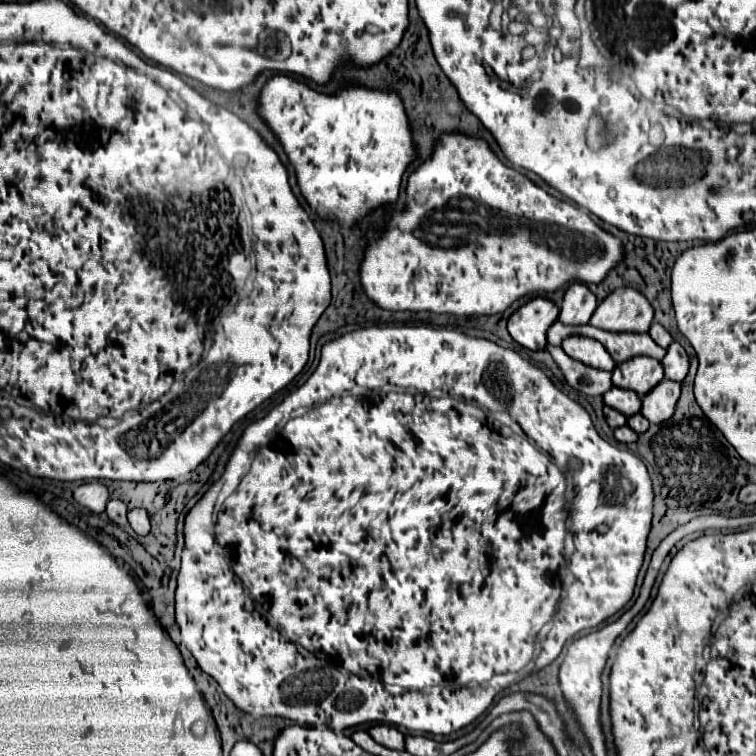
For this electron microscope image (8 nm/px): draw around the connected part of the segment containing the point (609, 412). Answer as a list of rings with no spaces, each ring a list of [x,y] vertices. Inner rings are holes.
[[[604,406],[604,416],[606,416],[606,422],[610,424],[610,428],[618,428],[618,426],[626,424],[626,416],[622,416],[622,412],[618,412],[610,406]]]

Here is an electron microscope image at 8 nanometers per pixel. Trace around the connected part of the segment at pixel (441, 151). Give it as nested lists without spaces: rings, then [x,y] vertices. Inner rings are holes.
[[[446,134],[442,136],[442,140],[438,142],[434,154],[430,160],[426,160],[414,174],[410,174],[408,178],[408,188],[406,188],[406,198],[408,198],[408,206],[402,212],[396,212],[392,216],[392,220],[388,222],[388,228],[380,234],[374,234],[370,230],[370,244],[366,248],[366,258],[362,262],[362,286],[364,292],[368,294],[370,300],[374,300],[380,308],[386,310],[412,310],[412,312],[420,312],[420,310],[428,310],[428,312],[438,312],[438,314],[456,314],[456,316],[464,316],[464,314],[496,314],[506,310],[512,302],[516,302],[520,296],[524,294],[546,294],[546,292],[554,292],[560,286],[568,286],[572,280],[574,282],[602,282],[604,276],[608,274],[610,268],[616,266],[616,262],[622,258],[622,244],[620,240],[616,240],[612,234],[604,232],[602,228],[598,228],[592,220],[590,214],[568,204],[562,202],[554,196],[550,196],[548,192],[544,192],[540,186],[536,186],[534,182],[530,182],[524,174],[504,166],[496,154],[488,148],[488,144],[484,140],[478,138],[470,138],[470,136],[454,136],[454,134]]]

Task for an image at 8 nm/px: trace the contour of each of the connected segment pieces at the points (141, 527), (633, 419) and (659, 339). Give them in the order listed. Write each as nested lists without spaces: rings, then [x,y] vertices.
[[[144,508],[130,510],[128,512],[128,520],[130,520],[130,526],[132,526],[132,530],[136,534],[140,534],[140,536],[150,534],[150,518],[148,518],[148,512]]]
[[[640,412],[628,418],[628,426],[630,426],[632,430],[636,430],[638,434],[642,434],[642,432],[646,432],[646,430],[648,430],[648,424],[650,424],[650,422],[648,422],[648,420],[646,420],[646,418],[644,418],[644,416],[640,414]]]
[[[654,322],[652,326],[650,326],[650,338],[658,344],[658,346],[662,346],[662,348],[666,348],[670,342],[672,342],[672,336],[668,334],[668,330],[664,328],[664,326],[660,326],[658,322]]]

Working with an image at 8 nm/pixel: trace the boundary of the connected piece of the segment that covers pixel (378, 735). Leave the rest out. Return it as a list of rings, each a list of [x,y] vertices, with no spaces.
[[[386,724],[374,726],[374,728],[370,728],[370,736],[378,744],[382,744],[382,746],[386,746],[390,750],[406,750],[404,734],[398,728],[394,728],[394,726],[386,726]]]

